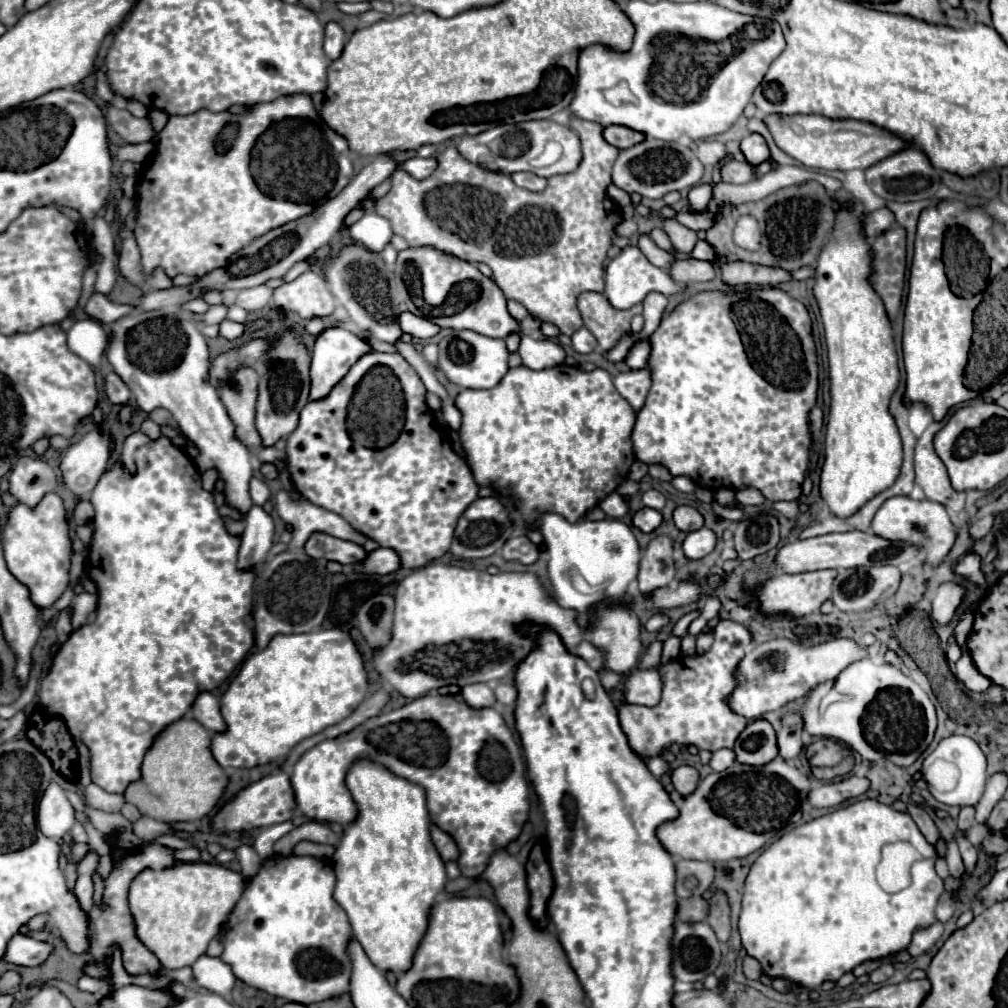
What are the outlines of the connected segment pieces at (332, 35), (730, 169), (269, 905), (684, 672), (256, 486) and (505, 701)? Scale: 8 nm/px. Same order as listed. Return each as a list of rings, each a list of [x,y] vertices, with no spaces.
[[[328,23],[328,25],[326,25],[324,51],[326,51],[326,55],[328,55],[332,61],[340,57],[342,49],[344,49],[344,41],[346,41],[346,37],[344,37],[342,27],[338,27],[336,23]]]
[[[732,159],[726,167],[722,167],[722,181],[742,185],[742,183],[748,183],[748,181],[752,181],[756,177],[766,175],[770,169],[772,169],[770,161],[766,161],[766,163],[758,165],[758,167],[752,167],[748,163],[738,163],[736,159]]]
[[[298,855],[268,859],[260,873],[246,883],[240,901],[228,917],[224,939],[226,947],[220,959],[228,963],[232,973],[246,985],[254,985],[256,989],[288,1001],[292,999],[294,1003],[310,1005],[346,993],[352,973],[346,947],[354,937],[344,909],[332,897],[334,885],[334,867],[326,859]]]
[[[718,621],[714,627],[714,643],[710,651],[692,657],[674,657],[668,663],[660,665],[662,677],[662,699],[656,707],[620,703],[618,717],[622,731],[628,737],[630,749],[642,757],[662,755],[670,749],[672,743],[678,745],[694,745],[706,751],[718,751],[724,747],[732,747],[742,729],[748,725],[748,719],[734,713],[728,705],[730,693],[738,687],[734,677],[744,649],[752,643],[750,631],[736,621]]]
[[[254,477],[250,481],[250,497],[252,497],[254,505],[264,505],[268,501],[268,497],[270,497],[270,489],[266,487],[264,481],[260,481],[260,479]]]
[[[500,683],[500,685],[494,689],[494,693],[496,693],[498,703],[502,703],[502,705],[512,705],[512,703],[516,701],[516,697],[518,697],[516,687],[514,687],[514,685],[508,685],[508,683]]]

